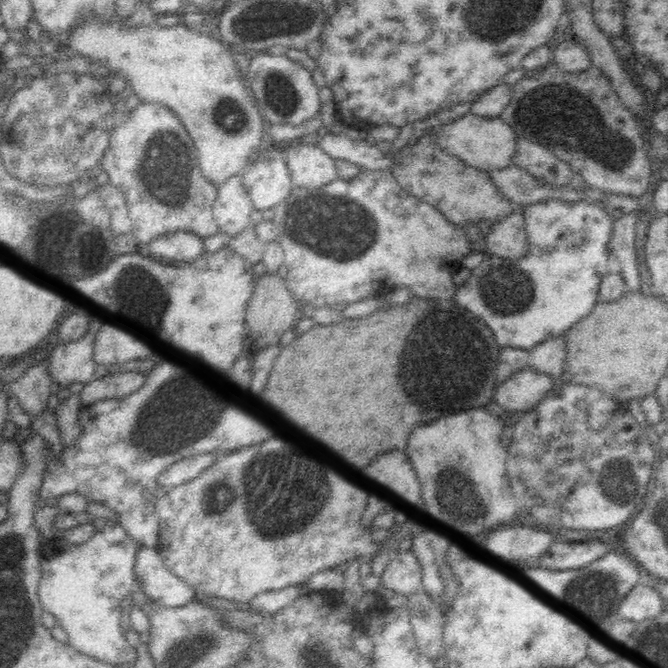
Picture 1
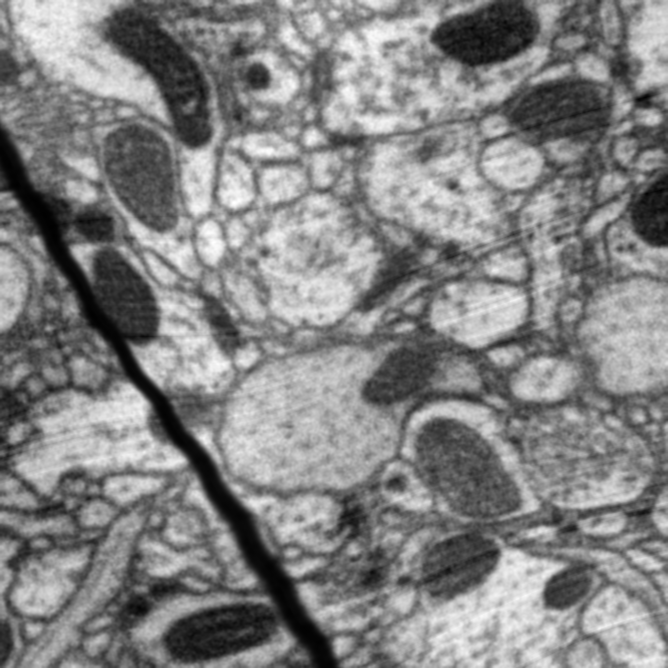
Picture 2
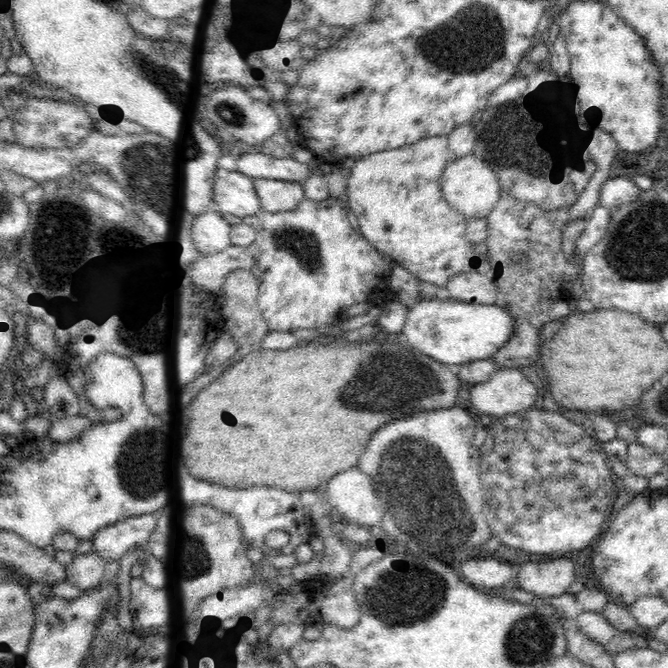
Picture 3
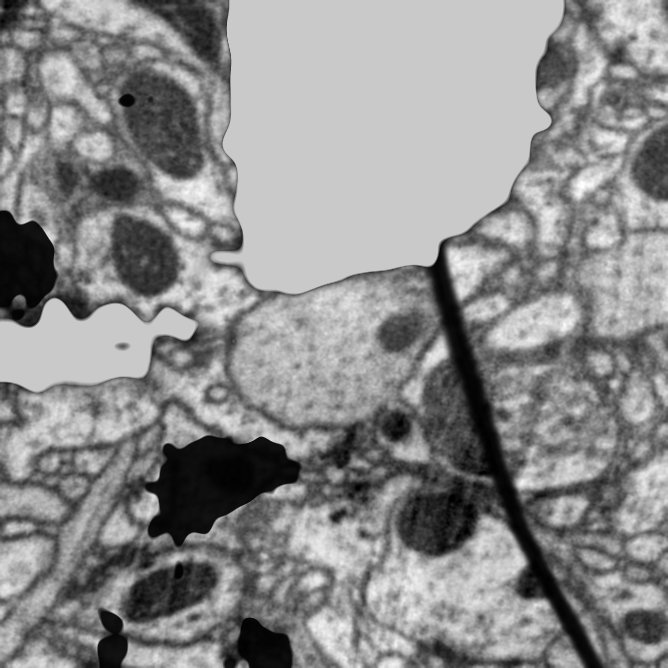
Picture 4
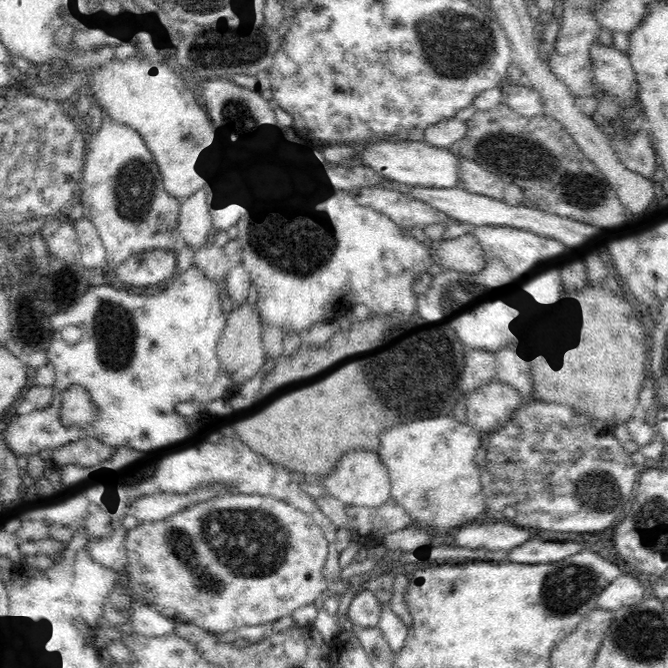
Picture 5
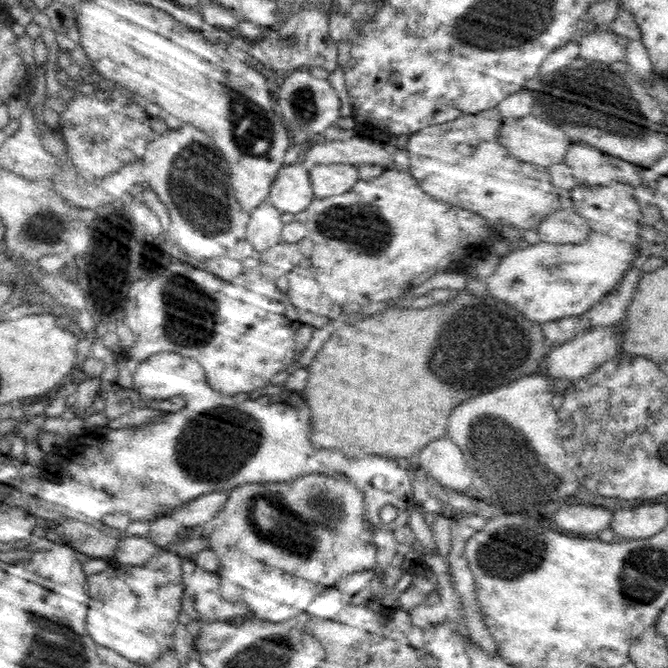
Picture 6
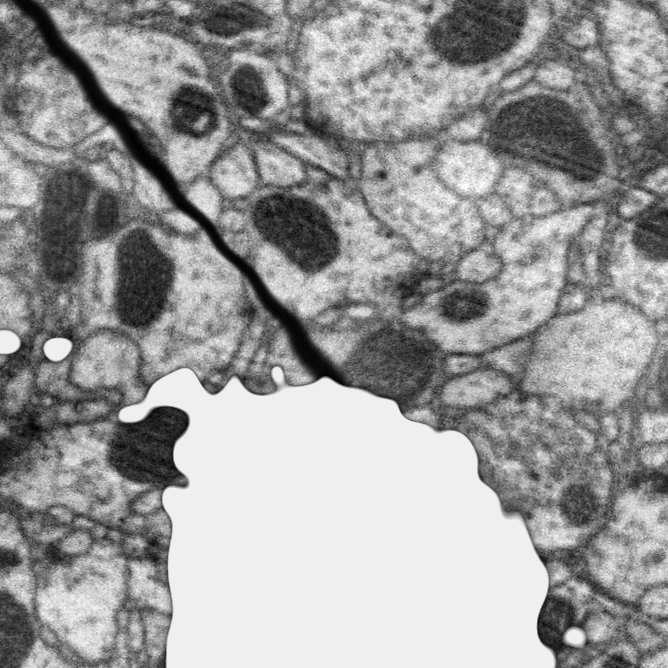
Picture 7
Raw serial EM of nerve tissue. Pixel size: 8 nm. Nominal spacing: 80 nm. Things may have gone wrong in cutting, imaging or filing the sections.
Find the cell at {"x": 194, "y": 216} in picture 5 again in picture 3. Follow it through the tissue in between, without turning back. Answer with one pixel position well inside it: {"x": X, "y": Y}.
{"x": 211, "y": 236}

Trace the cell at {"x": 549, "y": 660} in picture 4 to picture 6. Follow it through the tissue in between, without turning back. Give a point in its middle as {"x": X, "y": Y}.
{"x": 649, "y": 654}

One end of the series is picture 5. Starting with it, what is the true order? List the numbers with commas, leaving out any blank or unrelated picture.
5, 1, 7, 6, 3, 2, 4

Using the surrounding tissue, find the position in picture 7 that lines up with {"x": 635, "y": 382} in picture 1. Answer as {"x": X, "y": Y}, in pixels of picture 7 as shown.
{"x": 600, "y": 396}

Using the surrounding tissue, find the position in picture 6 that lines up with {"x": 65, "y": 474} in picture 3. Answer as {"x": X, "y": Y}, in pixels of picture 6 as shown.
{"x": 116, "y": 460}

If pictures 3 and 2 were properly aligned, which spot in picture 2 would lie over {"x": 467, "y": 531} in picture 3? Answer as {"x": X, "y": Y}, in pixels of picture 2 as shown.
{"x": 514, "y": 501}

